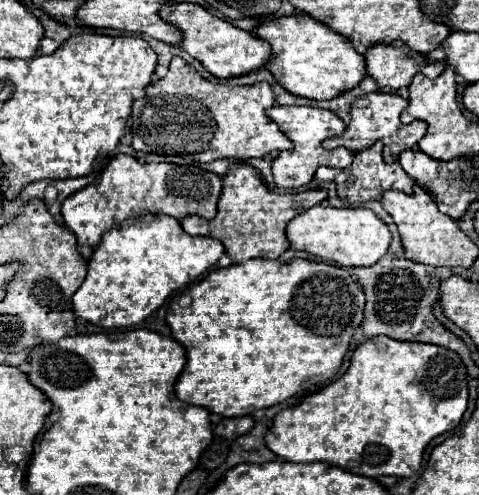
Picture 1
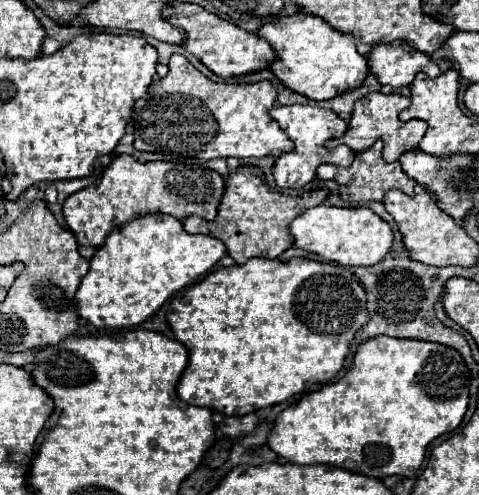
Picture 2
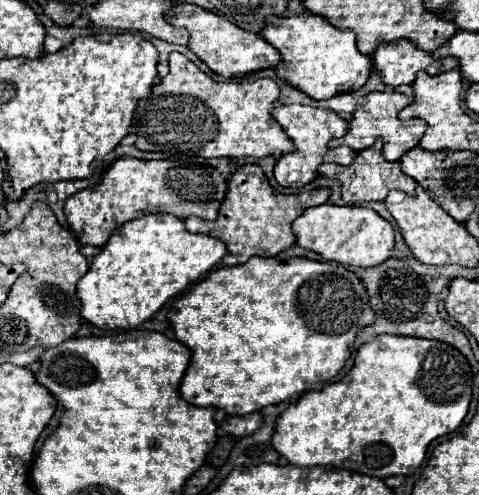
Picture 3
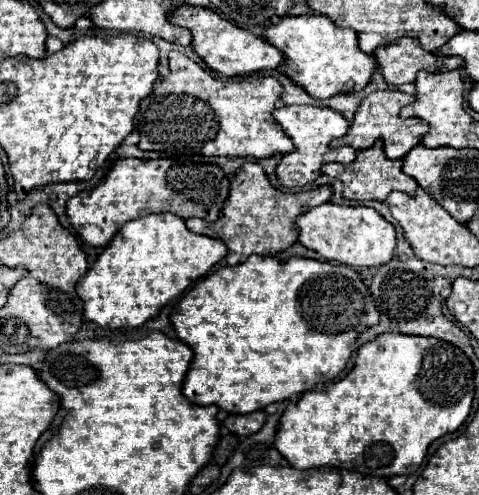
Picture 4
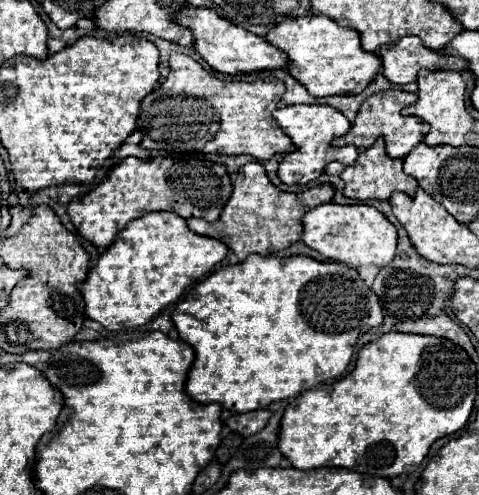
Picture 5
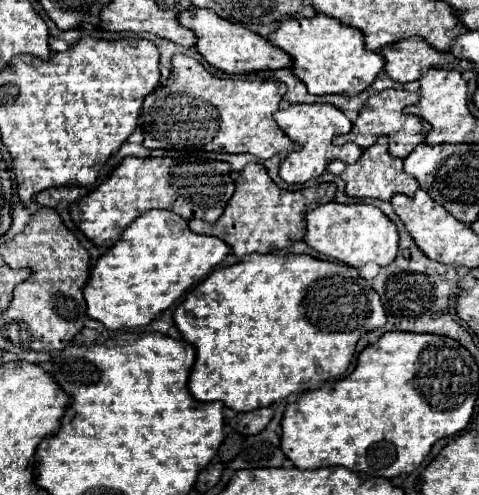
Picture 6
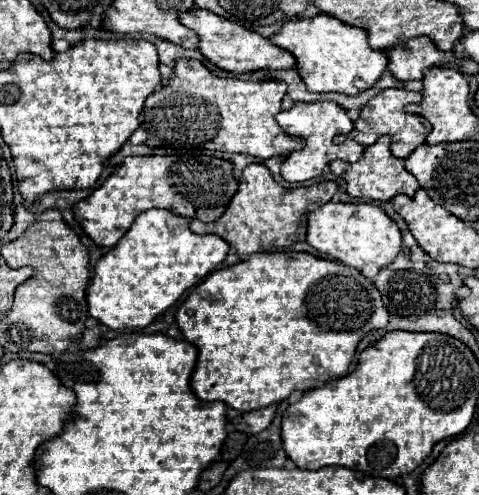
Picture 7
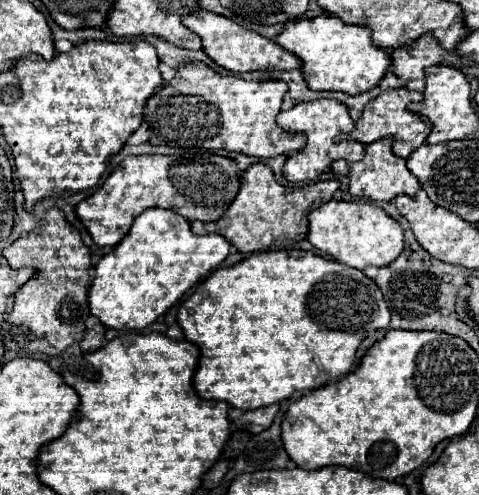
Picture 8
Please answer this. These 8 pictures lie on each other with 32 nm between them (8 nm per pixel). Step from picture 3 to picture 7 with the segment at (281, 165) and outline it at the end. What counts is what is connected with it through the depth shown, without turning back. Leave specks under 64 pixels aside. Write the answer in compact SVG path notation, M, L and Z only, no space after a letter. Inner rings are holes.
M298 102L294 104L290 110L282 110L276 114L276 122L280 124L280 128L294 138L302 138L304 140L304 148L300 152L292 152L284 164L282 164L282 178L286 182L306 182L312 178L318 178L322 174L322 170L336 158L344 160L344 162L356 162L360 160L360 156L364 154L364 148L360 144L356 144L354 140L348 140L344 144L334 144L332 138L338 134L348 134L354 124L352 120L346 116L346 110L340 108L334 102Z

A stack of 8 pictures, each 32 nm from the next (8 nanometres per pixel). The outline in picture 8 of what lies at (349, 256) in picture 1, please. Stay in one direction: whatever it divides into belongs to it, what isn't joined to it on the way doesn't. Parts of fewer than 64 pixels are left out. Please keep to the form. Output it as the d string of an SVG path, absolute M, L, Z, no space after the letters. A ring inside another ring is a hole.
M330 200L308 214L308 242L322 254L364 270L368 264L388 266L404 248L404 230L382 208L370 202L342 202Z

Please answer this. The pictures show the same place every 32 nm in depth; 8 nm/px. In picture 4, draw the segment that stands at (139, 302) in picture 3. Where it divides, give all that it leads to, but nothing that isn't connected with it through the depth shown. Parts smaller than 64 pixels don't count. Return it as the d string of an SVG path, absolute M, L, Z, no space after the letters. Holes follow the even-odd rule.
M148 214L144 218L130 220L114 234L110 244L96 258L94 266L88 270L84 280L80 280L78 284L78 296L84 302L84 318L106 330L116 330L126 326L138 328L146 320L156 316L164 304L176 300L188 286L192 286L202 276L206 276L212 270L212 266L216 266L226 254L228 248L222 244L222 240L190 232L184 226L184 220L178 216Z

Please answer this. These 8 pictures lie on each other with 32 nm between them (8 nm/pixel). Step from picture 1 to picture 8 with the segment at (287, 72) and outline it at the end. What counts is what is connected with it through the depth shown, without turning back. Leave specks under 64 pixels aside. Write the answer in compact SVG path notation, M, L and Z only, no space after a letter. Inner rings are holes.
M332 14L286 22L274 42L302 60L300 72L310 90L338 90L356 96L374 88L390 68L390 52L372 46L368 28L344 24Z

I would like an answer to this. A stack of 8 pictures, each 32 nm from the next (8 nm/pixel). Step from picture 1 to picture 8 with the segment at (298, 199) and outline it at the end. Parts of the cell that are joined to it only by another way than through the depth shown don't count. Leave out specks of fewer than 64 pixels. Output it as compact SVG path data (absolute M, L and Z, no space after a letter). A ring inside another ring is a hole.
M250 164L242 176L240 176L240 190L224 216L216 222L200 222L194 220L192 232L194 234L220 234L224 236L232 246L238 248L242 254L262 252L262 250L284 250L290 248L294 242L300 242L308 234L308 214L322 206L324 202L332 200L338 192L340 182L338 180L326 180L316 182L300 188L284 188L274 180L272 170L262 164Z

